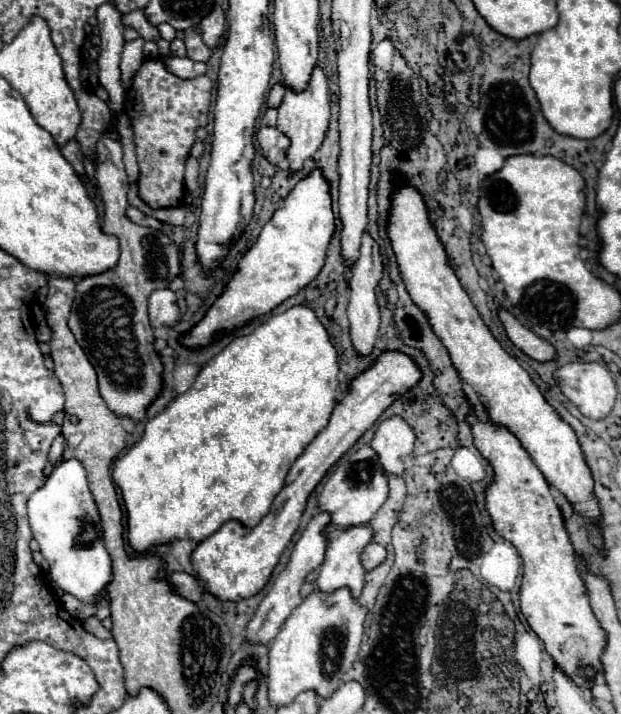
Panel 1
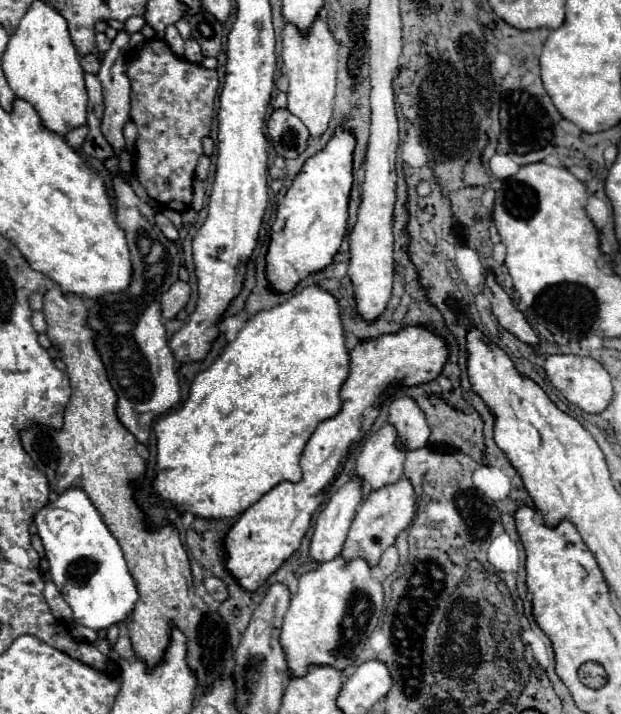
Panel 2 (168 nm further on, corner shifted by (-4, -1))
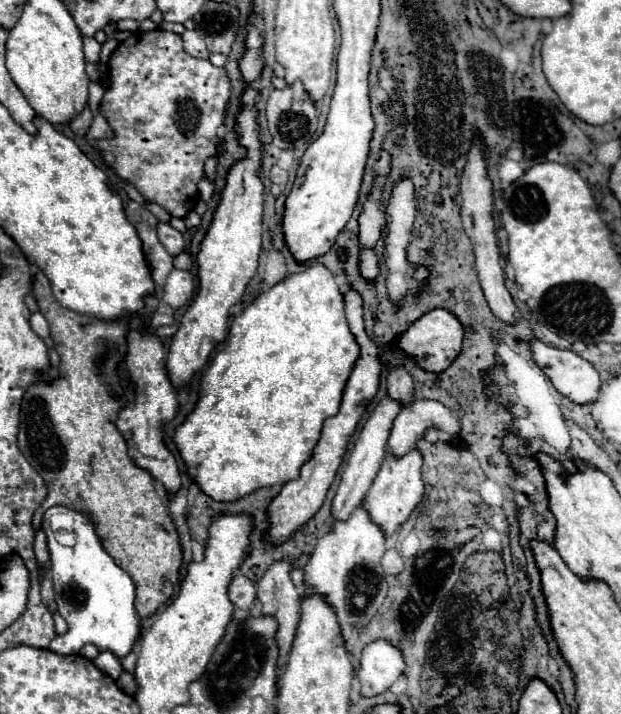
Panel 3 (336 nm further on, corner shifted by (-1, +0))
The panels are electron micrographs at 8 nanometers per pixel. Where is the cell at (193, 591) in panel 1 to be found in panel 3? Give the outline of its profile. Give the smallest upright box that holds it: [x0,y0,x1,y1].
[229,572,257,610]

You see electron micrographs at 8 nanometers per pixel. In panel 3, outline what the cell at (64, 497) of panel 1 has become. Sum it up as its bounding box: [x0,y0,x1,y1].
[43,506,141,658]

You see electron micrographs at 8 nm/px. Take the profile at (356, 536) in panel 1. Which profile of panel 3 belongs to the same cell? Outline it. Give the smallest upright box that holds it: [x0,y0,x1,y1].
[363,448,425,536]

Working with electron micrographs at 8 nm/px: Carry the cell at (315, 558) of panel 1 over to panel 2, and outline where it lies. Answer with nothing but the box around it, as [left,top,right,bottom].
[310,477,362,563]

